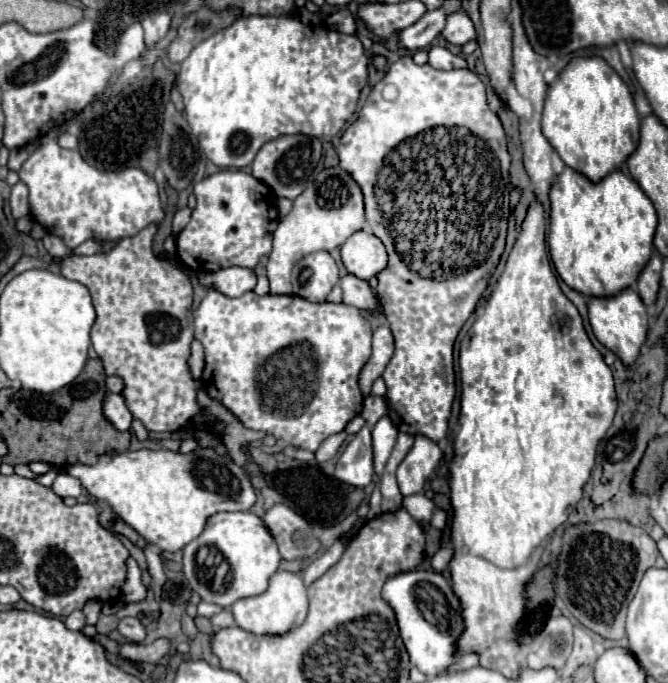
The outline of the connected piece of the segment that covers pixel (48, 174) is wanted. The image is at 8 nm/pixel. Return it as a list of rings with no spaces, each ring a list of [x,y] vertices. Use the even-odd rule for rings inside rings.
[[[52,137],[40,139],[38,149],[30,153],[18,175],[30,191],[28,203],[32,219],[48,233],[60,237],[70,251],[86,239],[116,241],[132,237],[144,227],[164,219],[158,183],[144,169],[124,167],[120,171],[100,171],[90,165],[80,151],[62,149]]]

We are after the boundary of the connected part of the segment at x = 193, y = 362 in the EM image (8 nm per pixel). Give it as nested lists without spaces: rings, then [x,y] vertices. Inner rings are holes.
[[[194,341],[192,347],[190,347],[188,367],[190,367],[190,373],[192,373],[194,379],[200,379],[202,377],[202,369],[204,369],[204,349],[200,347],[198,341]]]

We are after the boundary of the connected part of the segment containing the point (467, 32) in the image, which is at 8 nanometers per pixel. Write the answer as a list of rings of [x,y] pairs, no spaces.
[[[450,13],[446,17],[446,25],[442,29],[442,37],[454,45],[464,45],[472,39],[476,39],[472,19],[468,19],[466,13]]]

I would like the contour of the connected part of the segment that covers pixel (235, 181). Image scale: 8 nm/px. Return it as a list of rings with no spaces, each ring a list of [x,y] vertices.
[[[224,169],[196,183],[194,195],[196,195],[196,209],[192,213],[192,219],[184,227],[184,231],[176,237],[178,255],[192,271],[208,273],[208,271],[218,271],[232,265],[254,269],[262,257],[270,255],[272,233],[278,227],[278,209],[276,209],[276,195],[268,185],[260,183],[256,177],[252,177],[246,171]]]

